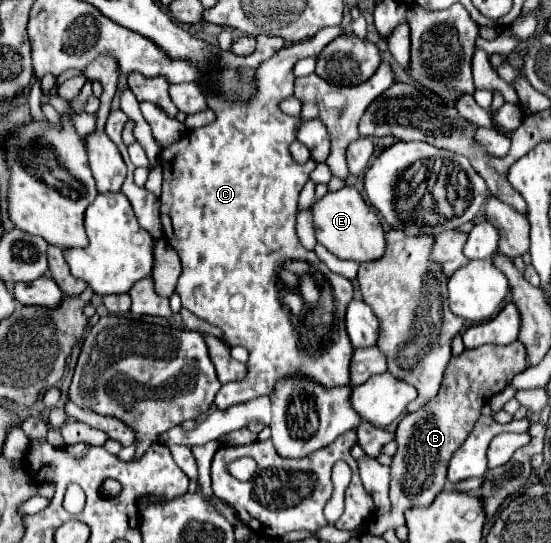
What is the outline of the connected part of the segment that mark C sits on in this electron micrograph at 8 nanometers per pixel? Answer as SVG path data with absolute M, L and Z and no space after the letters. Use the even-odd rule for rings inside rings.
M328 27L316 33L312 41L292 43L284 49L280 49L274 57L264 61L260 65L256 75L256 97L252 97L250 103L238 103L238 101L226 101L220 95L206 95L208 107L216 113L216 121L192 129L186 133L176 145L170 145L162 149L160 161L162 161L164 193L160 195L160 217L170 219L170 223L162 223L168 243L174 247L174 251L180 255L182 261L182 273L176 285L176 293L182 297L182 305L196 313L200 319L206 319L212 325L218 325L224 331L224 339L230 345L242 345L248 349L248 375L242 381L234 381L222 385L220 393L216 395L216 407L220 411L226 411L232 405L248 403L260 395L270 395L274 391L274 385L292 375L300 373L302 377L324 385L326 389L332 387L346 387L350 385L350 359L354 353L352 343L348 341L348 333L344 327L344 313L348 303L354 297L354 287L348 279L332 273L314 251L308 251L302 247L296 235L296 213L298 213L298 195L308 181L312 169L316 167L314 161L308 161L304 165L296 163L288 151L290 143L296 139L296 129L302 123L300 117L284 115L278 109L280 101L290 97L294 93L294 65L308 57L318 55L334 37L340 35L340 27ZM290 259L302 259L310 265L316 265L330 283L336 299L336 325L338 335L332 339L324 355L310 355L306 349L298 347L300 335L292 327L290 313L282 307L278 301L278 289L276 289L276 271L284 265L284 261Z

